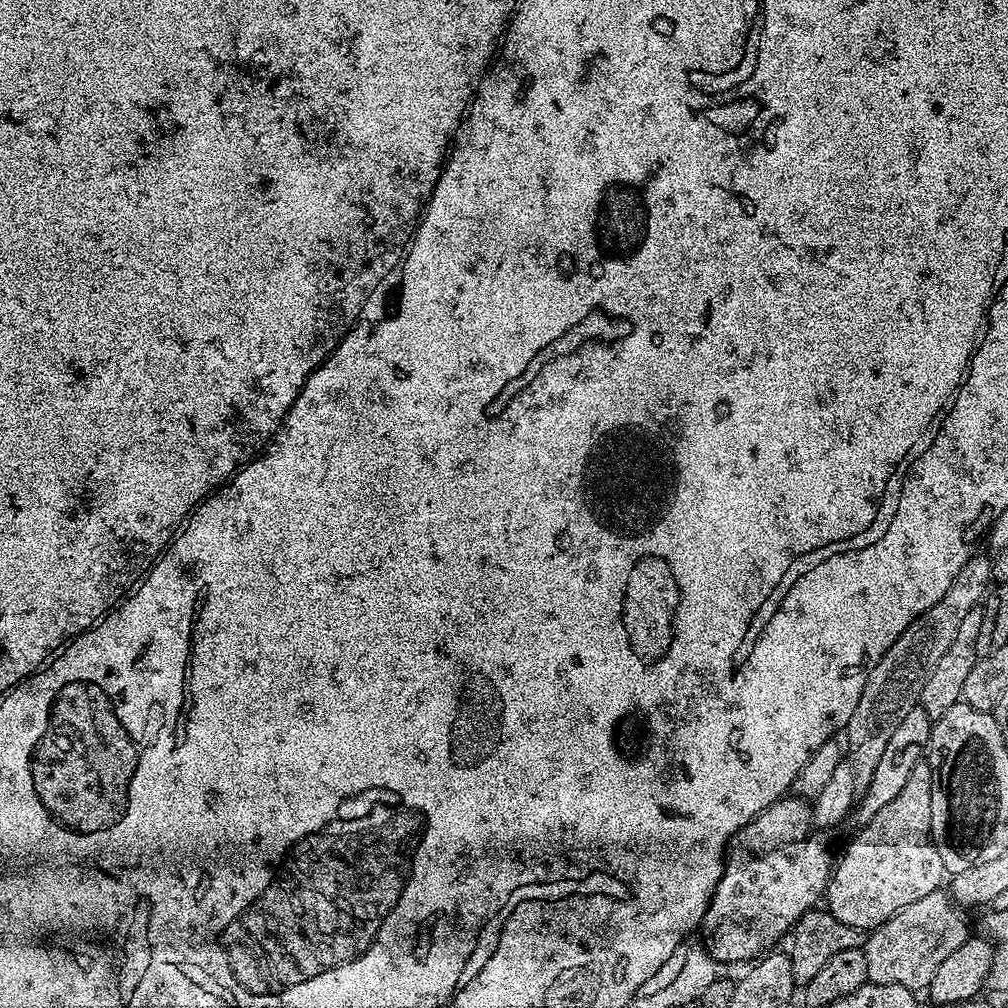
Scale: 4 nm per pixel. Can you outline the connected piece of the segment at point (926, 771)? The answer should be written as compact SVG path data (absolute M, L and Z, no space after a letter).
M926 762L915 764L910 770L910 778L906 778L906 786L887 806L882 806L870 822L859 829L860 833L852 840L852 845L844 852L844 857L835 861L832 878L828 882L826 908L838 922L846 922L846 926L854 926L871 930L880 928L894 914L901 912L910 902L918 902L918 898L926 898L926 894L937 891L946 880L944 863L932 843L932 827L930 826L930 802L932 801L932 767Z

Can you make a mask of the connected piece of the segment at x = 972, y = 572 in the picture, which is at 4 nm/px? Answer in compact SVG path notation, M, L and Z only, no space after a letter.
M974 554L958 570L958 578L950 582L950 590L923 612L898 639L886 650L882 659L872 666L868 681L862 690L862 698L858 698L858 706L854 706L854 714L846 729L846 759L854 770L854 782L857 789L863 790L870 786L874 778L874 770L878 762L882 762L882 754L886 754L886 746L890 746L890 738L902 718L910 714L910 710L918 707L922 686L926 686L926 678L938 666L938 661L954 642L958 635L958 626L962 618L970 610L974 610L983 601L989 591L992 579L992 562L986 555Z

